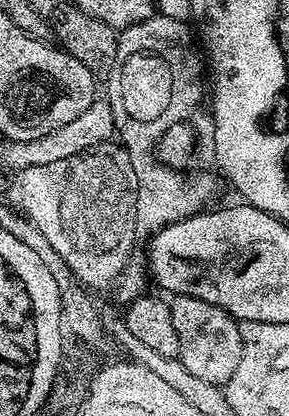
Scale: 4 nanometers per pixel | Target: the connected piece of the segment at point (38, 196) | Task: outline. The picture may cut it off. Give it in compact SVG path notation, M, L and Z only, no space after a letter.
M115 141L102 143L81 153L73 153L73 157L52 161L49 165L33 165L33 169L18 172L17 179L22 214L42 233L45 241L61 253L84 287L107 287L126 272L137 240L137 173L133 173L133 161L129 161L129 153L122 145Z

